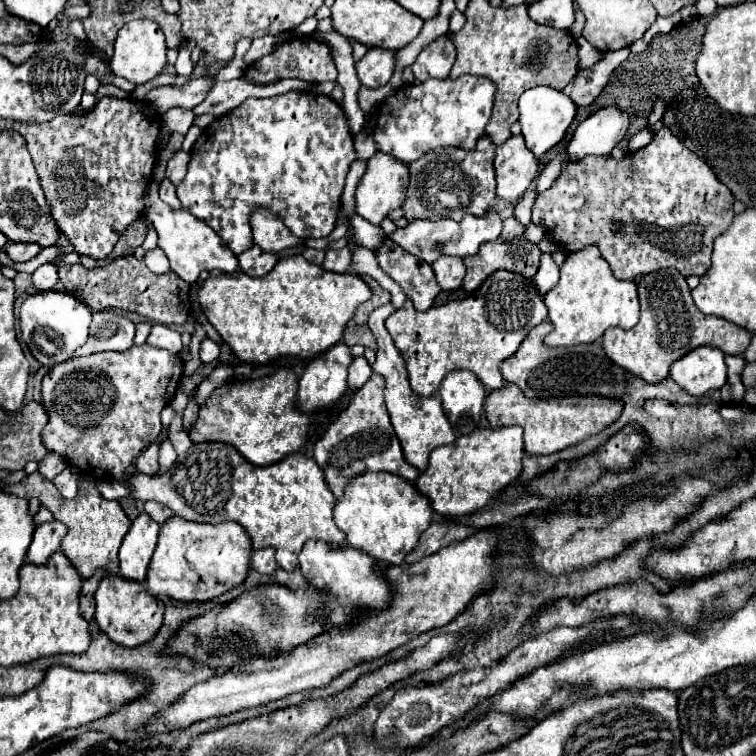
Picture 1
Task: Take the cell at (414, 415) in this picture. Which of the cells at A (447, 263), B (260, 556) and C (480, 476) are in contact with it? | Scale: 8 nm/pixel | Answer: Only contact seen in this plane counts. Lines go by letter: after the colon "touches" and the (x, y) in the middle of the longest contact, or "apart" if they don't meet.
A: apart
B: apart
C: touches (434, 449)

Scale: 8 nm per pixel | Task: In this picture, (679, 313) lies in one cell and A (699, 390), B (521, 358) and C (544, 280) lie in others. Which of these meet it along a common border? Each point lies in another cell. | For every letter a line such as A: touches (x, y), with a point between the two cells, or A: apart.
A: touches (694, 349)
B: touches (613, 360)
C: apart

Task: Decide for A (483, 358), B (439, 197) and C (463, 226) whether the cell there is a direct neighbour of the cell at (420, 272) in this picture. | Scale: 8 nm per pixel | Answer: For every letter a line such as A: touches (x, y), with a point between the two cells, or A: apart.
A: touches (415, 306)
B: apart
C: touches (408, 251)

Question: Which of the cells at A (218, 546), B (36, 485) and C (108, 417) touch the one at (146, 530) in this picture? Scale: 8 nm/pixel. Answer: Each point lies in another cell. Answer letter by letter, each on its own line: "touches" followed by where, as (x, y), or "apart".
A: touches (152, 553)
B: touches (120, 547)
C: apart

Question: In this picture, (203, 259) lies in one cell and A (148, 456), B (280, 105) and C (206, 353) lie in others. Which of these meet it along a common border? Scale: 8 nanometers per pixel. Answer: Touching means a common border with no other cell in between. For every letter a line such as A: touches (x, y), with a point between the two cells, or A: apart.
A: apart
B: touches (211, 229)
C: apart

